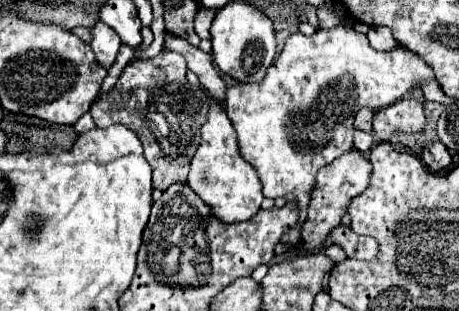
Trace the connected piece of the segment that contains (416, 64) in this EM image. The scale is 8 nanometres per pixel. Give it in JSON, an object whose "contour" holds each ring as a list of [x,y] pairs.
{"contour":[[[338,25],[332,29],[320,29],[310,37],[302,33],[290,35],[280,57],[266,71],[266,79],[262,79],[262,83],[236,83],[226,89],[226,111],[238,133],[240,153],[258,169],[264,185],[264,197],[298,201],[298,223],[294,231],[282,237],[284,243],[300,243],[301,226],[310,205],[310,191],[314,189],[314,179],[320,167],[328,165],[352,147],[352,115],[362,107],[370,107],[374,111],[388,107],[402,99],[410,89],[420,87],[424,81],[436,81],[434,69],[408,47],[396,43],[392,51],[376,51],[364,33],[358,33],[348,25]]]}

